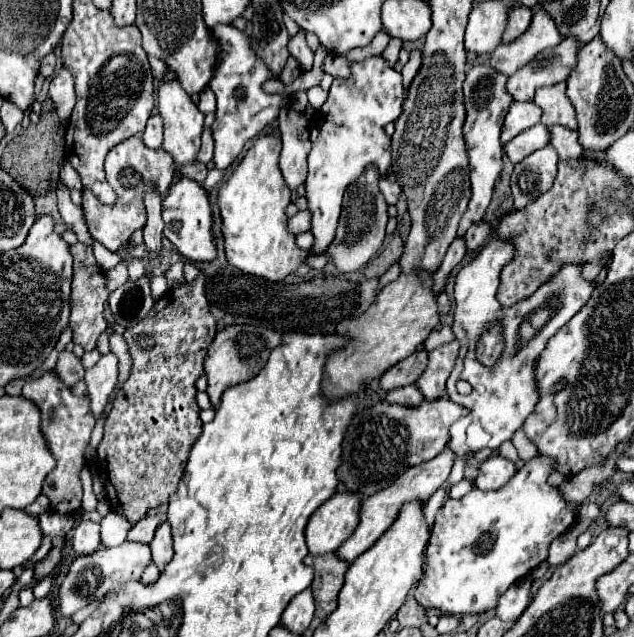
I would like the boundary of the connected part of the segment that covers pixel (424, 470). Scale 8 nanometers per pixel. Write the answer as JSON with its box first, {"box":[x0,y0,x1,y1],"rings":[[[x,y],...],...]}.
{"box":[336,449,454,563],"rings":[[[444,449],[440,455],[436,455],[436,459],[430,459],[428,463],[422,463],[420,467],[410,467],[390,487],[386,487],[384,491],[368,497],[360,507],[360,523],[358,523],[356,531],[336,549],[336,557],[346,561],[346,563],[352,563],[358,555],[368,551],[368,547],[372,547],[378,541],[378,537],[394,523],[402,503],[412,501],[412,499],[428,501],[432,497],[432,493],[448,479],[452,465],[454,465],[454,453],[450,449]]]}

